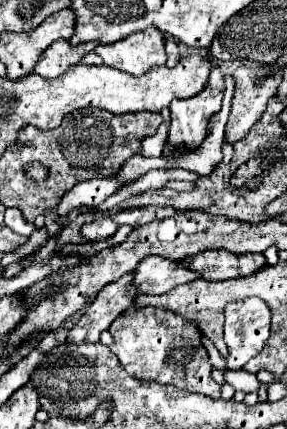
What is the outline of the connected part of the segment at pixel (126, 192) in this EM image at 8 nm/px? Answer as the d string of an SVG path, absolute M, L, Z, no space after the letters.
M170 169L170 171L148 171L146 175L142 175L140 179L124 185L120 191L116 191L112 197L108 197L100 207L94 207L94 211L108 211L116 205L120 205L122 201L134 197L134 195L140 195L148 189L158 189L158 187L164 187L164 183L168 179L184 179L184 181L194 181L196 179L196 173L192 171L186 171L186 169Z

